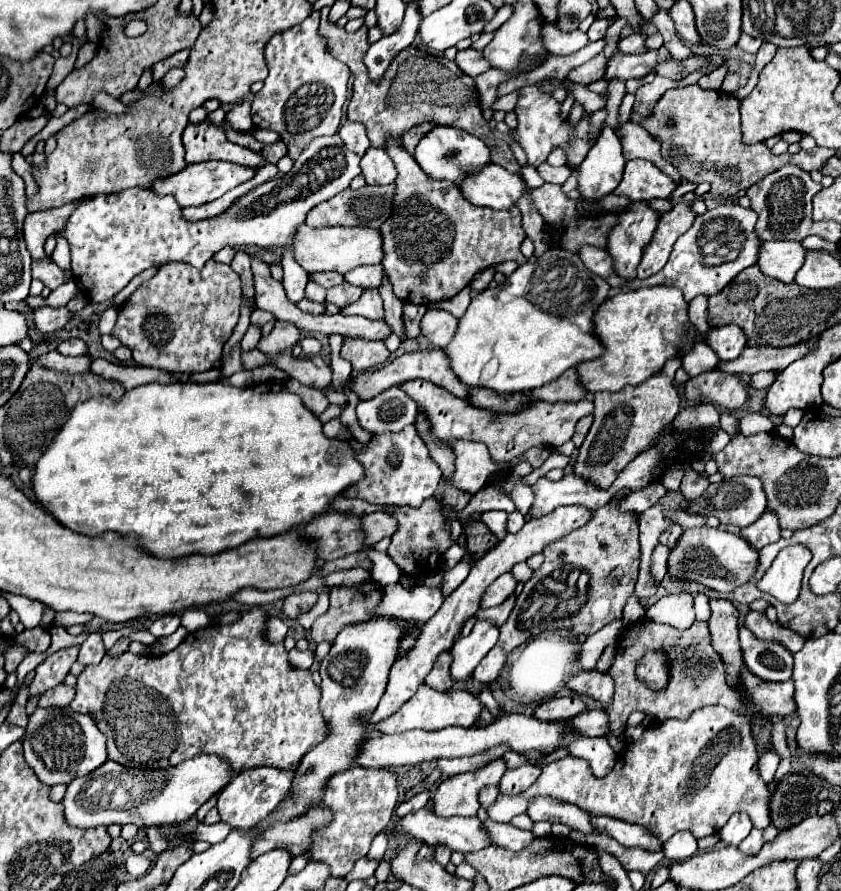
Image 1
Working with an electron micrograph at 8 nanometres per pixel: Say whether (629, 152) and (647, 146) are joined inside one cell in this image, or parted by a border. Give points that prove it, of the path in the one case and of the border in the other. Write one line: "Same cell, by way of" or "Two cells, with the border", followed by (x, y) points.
Same cell, by way of (639, 150)

